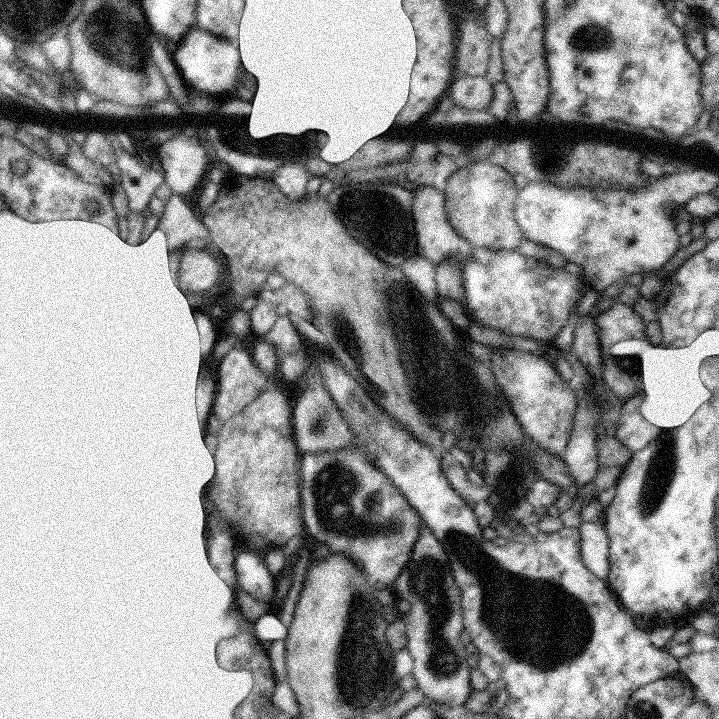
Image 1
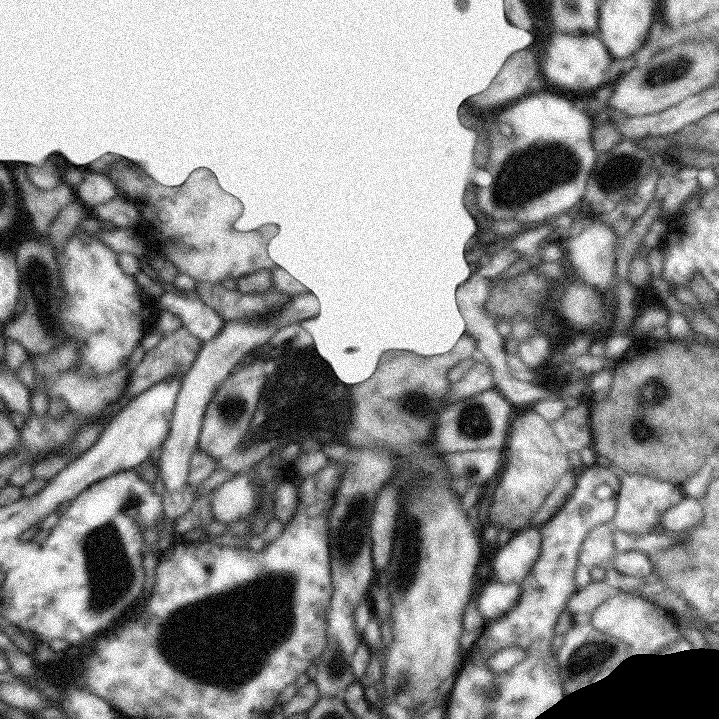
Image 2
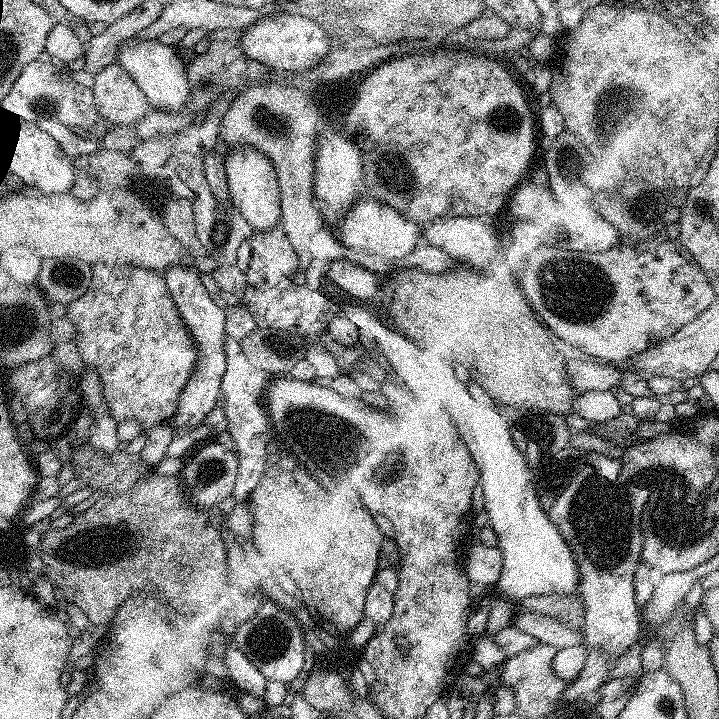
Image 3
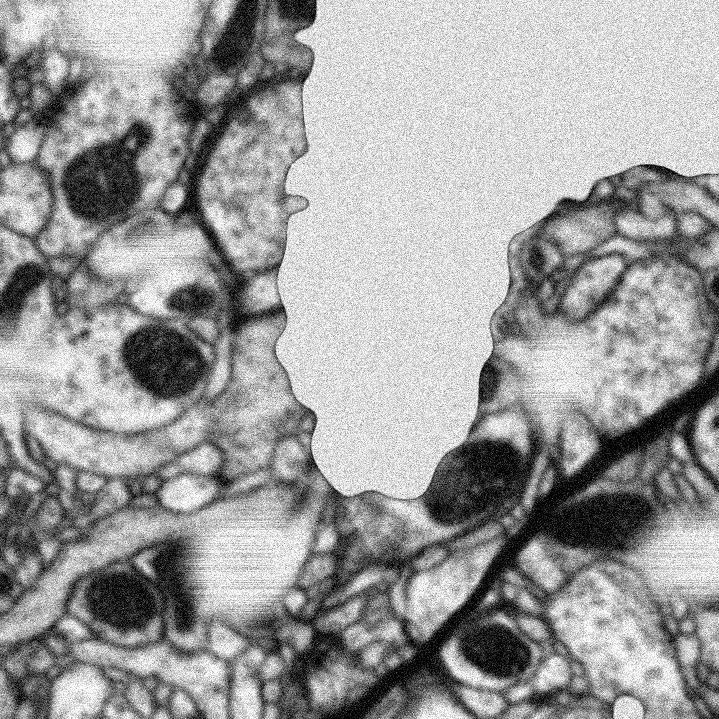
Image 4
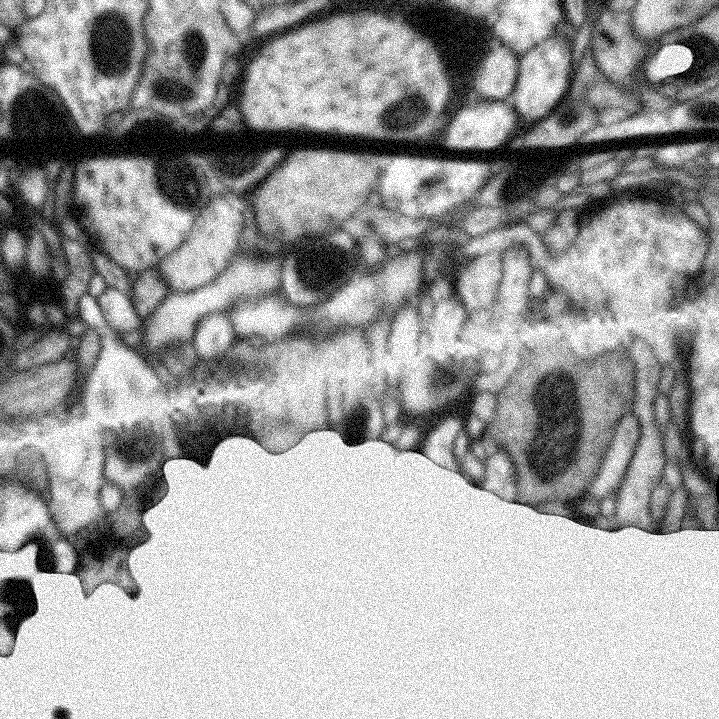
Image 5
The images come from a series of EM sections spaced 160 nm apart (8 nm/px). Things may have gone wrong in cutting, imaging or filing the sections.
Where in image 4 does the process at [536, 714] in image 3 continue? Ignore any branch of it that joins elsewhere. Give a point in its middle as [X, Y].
[245, 703]

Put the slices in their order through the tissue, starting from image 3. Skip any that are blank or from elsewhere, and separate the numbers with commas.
3, 4, 5, 2, 1

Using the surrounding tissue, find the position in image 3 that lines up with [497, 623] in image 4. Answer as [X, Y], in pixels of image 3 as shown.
[278, 608]

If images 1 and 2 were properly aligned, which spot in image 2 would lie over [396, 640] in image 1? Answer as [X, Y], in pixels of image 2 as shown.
[373, 653]

